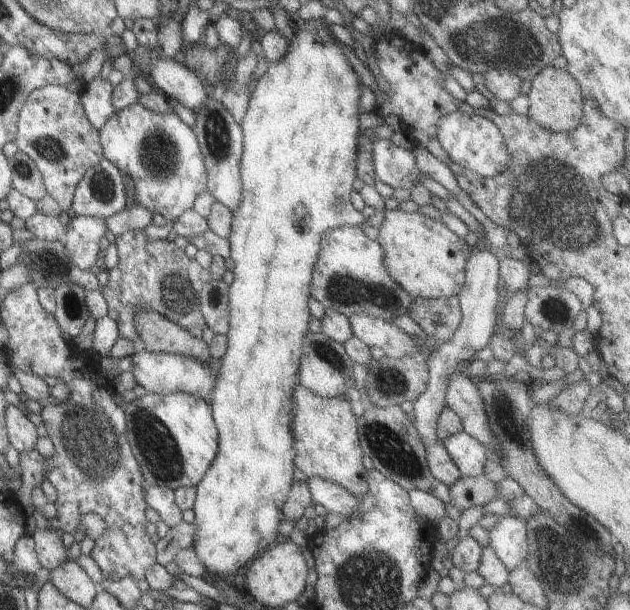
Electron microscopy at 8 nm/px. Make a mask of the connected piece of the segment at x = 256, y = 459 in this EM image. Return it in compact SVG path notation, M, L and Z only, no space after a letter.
M320 20L300 21L293 24L293 39L288 43L287 53L268 65L267 71L254 81L254 85L250 89L250 97L248 100L245 114L239 121L239 129L242 135L241 157L239 157L239 185L241 185L241 195L239 201L235 203L237 207L231 209L231 226L229 235L227 235L227 243L229 243L229 255L227 258L233 263L233 267L229 269L233 274L233 280L227 285L227 311L229 311L229 327L223 337L225 337L225 349L221 353L221 357L216 360L217 373L215 373L215 383L213 389L209 389L209 401L206 402L209 411L211 411L211 419L213 427L217 433L217 451L213 461L209 463L209 467L205 469L203 477L197 481L193 506L190 508L195 515L193 519L193 527L195 527L195 539L193 539L192 549L197 555L197 560L201 561L201 565L205 567L206 576L221 575L230 579L237 571L242 572L244 566L260 555L269 545L275 541L277 537L277 527L281 517L281 505L287 498L289 489L293 484L293 435L291 419L291 389L293 385L297 385L297 369L299 369L299 361L301 359L302 345L304 335L308 332L307 323L311 319L309 314L308 301L310 297L309 283L311 283L311 273L317 253L321 249L321 235L327 235L327 231L335 229L335 227L353 226L363 221L360 212L355 211L352 207L349 195L352 191L351 184L356 178L355 173L355 155L357 154L357 137L359 137L359 111L357 111L357 101L359 101L359 93L361 93L361 81L357 73L351 67L351 63L345 59L345 55L341 53L339 43L329 37L327 31L323 31L320 26Z

